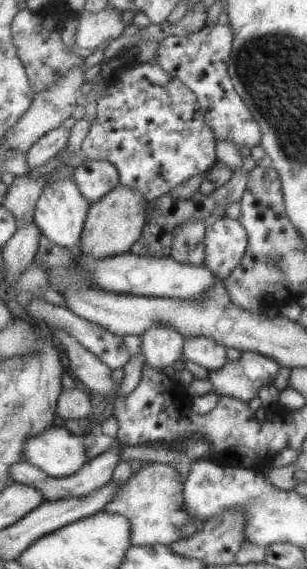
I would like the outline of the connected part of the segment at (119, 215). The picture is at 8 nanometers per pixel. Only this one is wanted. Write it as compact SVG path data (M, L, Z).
M119 185L101 197L101 200L91 203L80 231L76 253L101 259L129 252L130 245L139 237L145 221L144 209L147 202L135 190Z

